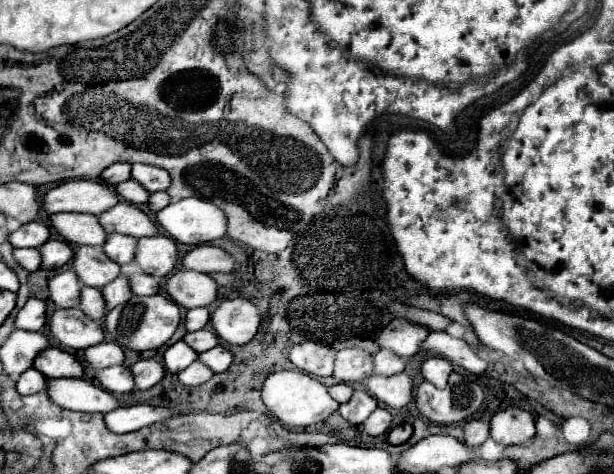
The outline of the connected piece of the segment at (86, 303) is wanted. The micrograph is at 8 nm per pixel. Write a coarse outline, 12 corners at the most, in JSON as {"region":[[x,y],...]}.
{"region":[[81,288],[81,310],[103,320],[107,304],[99,288]]}

